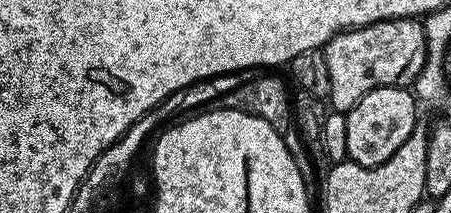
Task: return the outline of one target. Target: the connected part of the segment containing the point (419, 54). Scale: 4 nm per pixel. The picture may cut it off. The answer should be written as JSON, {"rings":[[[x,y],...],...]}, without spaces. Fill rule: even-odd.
{"rings":[[[396,17],[390,21],[380,21],[364,25],[358,29],[348,29],[337,33],[323,46],[327,59],[327,71],[331,74],[328,104],[337,111],[348,111],[367,95],[367,91],[375,91],[379,87],[412,86],[425,62],[425,27],[420,20],[411,17]]]}

